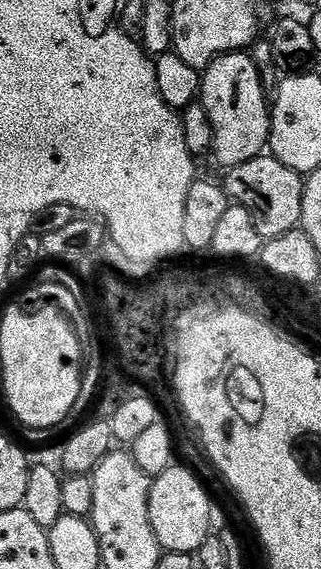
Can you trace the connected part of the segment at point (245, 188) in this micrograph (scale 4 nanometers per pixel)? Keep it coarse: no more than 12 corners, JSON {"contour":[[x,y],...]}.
{"contour":[[273,154],[225,172],[263,240],[302,221],[303,176]]}

